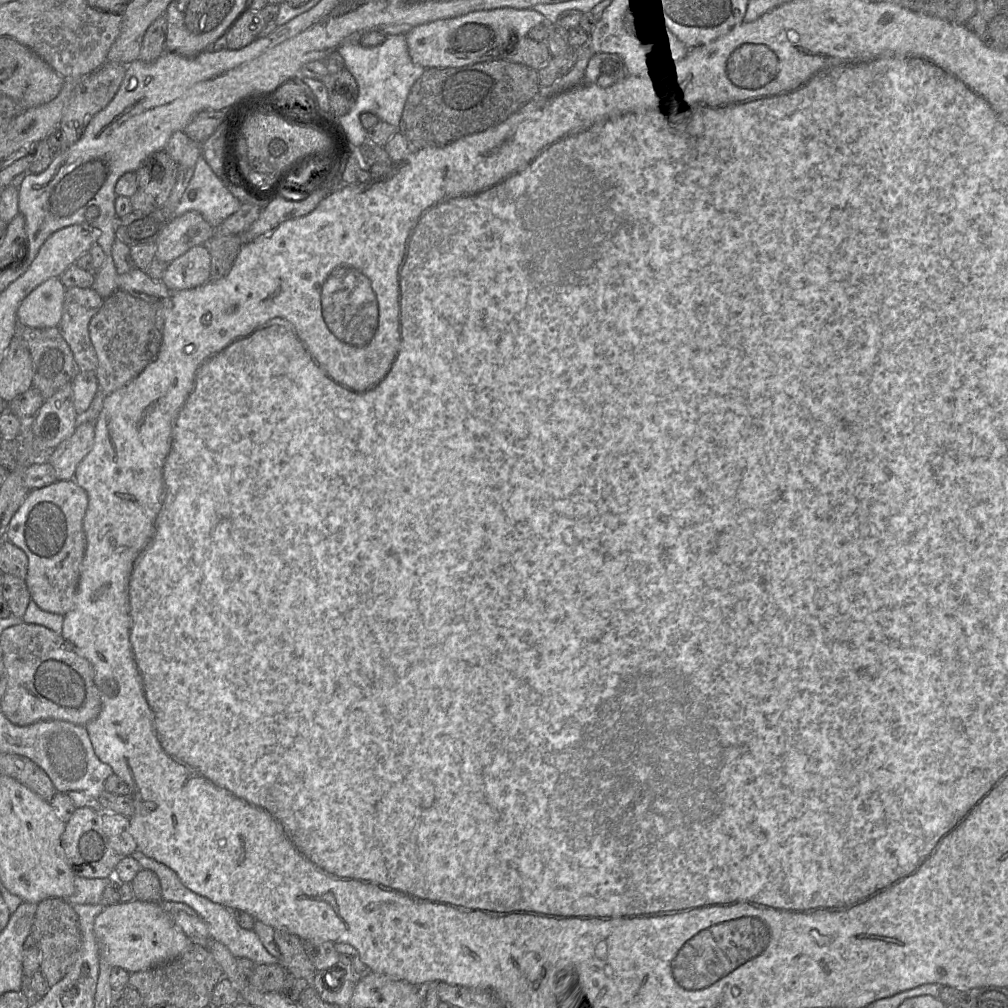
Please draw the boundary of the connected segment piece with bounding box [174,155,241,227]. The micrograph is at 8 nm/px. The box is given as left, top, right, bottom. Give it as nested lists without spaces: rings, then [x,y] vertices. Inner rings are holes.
[[[200,155],[193,176],[175,209],[174,217],[196,211],[212,226],[218,227],[240,207],[241,202],[224,186]]]

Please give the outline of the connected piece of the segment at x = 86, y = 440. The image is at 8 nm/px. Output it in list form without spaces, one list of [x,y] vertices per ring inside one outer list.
[[[87,422],[77,426],[74,434],[45,456],[57,474],[58,480],[73,480],[75,471],[94,444],[95,425]]]

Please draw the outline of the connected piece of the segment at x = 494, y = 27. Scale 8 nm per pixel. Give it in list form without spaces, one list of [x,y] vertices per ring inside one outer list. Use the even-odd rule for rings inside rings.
[[[498,8],[470,12],[466,15],[436,20],[412,28],[406,35],[409,55],[415,64],[427,68],[450,68],[472,65],[491,60],[509,60],[509,55],[515,48],[518,39],[528,36],[535,26],[546,22],[546,18],[533,9]]]

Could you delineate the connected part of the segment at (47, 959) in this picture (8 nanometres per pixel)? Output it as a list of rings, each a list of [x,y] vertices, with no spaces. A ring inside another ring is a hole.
[[[47,898],[37,904],[31,936],[41,950],[40,971],[51,986],[58,983],[79,956],[82,940],[78,915],[67,899]]]

